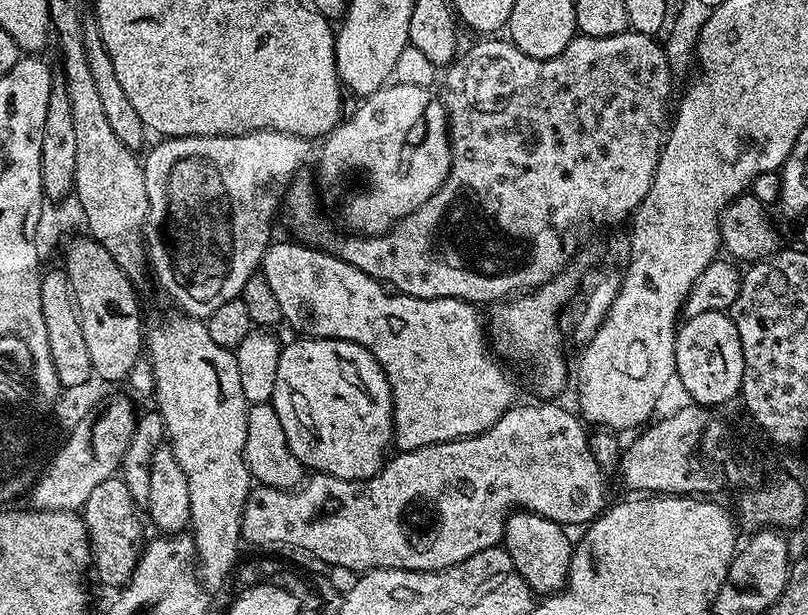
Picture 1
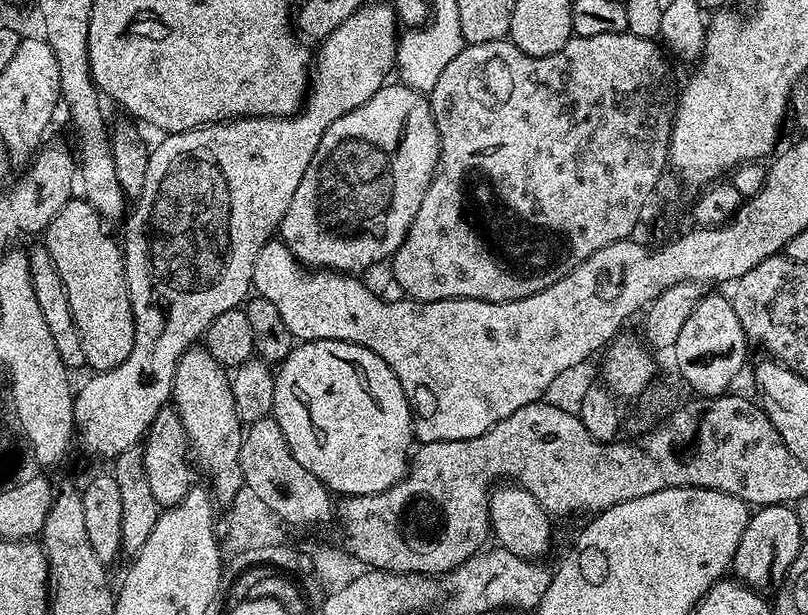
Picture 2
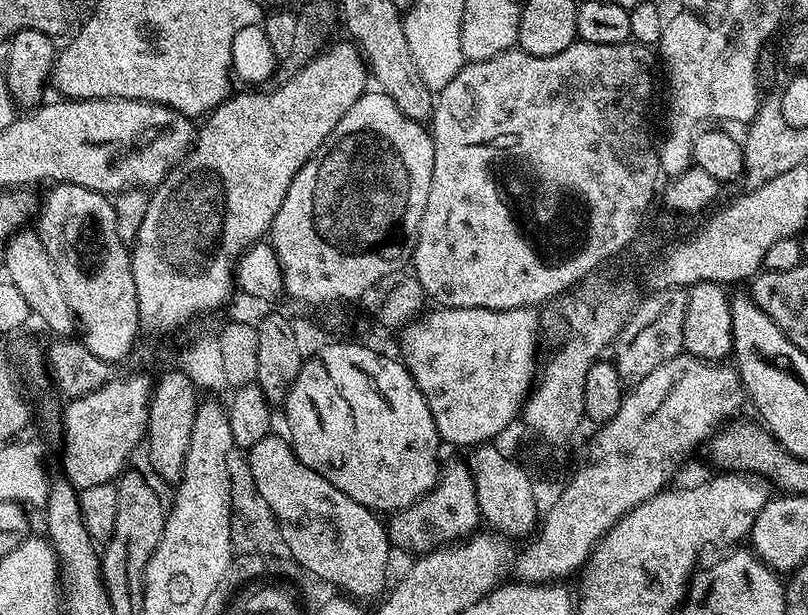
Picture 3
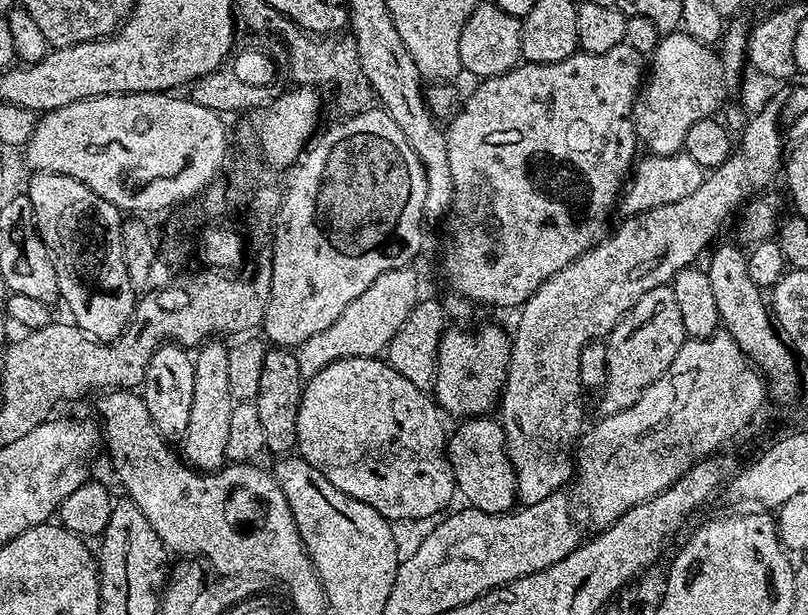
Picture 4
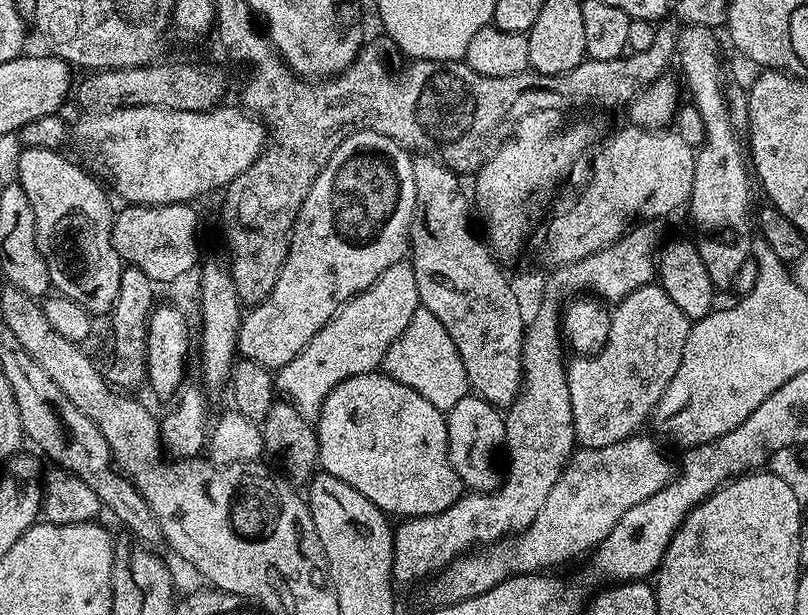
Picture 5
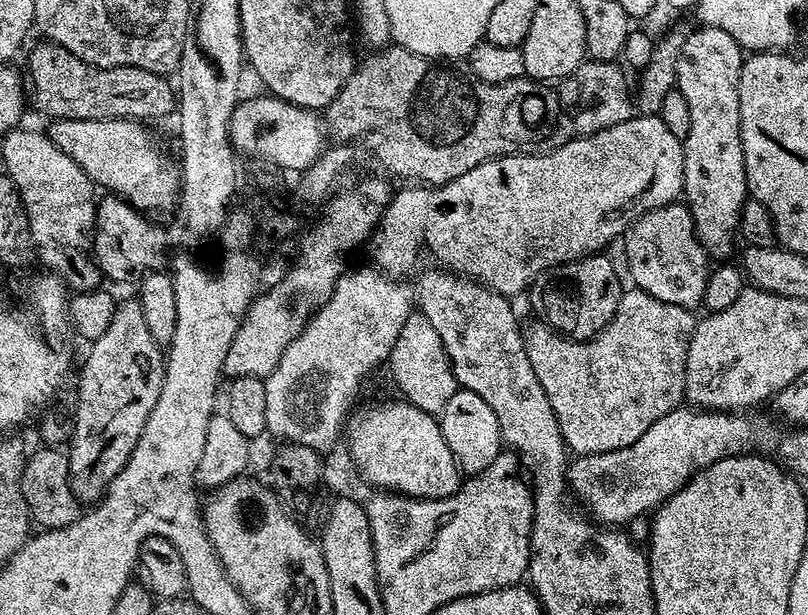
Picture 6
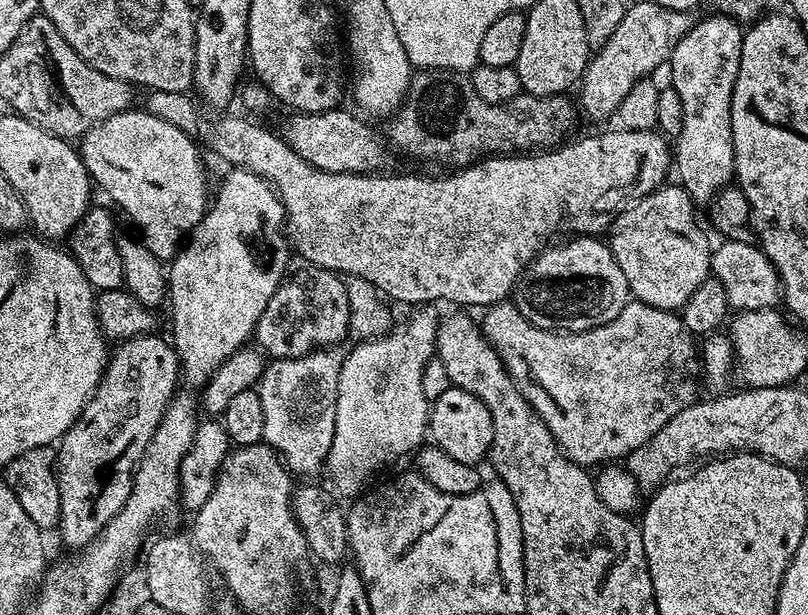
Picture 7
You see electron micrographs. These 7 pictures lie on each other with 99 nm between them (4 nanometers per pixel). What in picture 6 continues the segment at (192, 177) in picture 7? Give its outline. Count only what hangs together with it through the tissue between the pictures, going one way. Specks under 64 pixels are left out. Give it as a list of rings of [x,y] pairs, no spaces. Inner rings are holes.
[[[64,118],[52,120],[46,128],[46,134],[66,158],[74,158],[74,162],[89,178],[93,185],[109,188],[111,195],[119,196],[136,207],[139,212],[156,214],[152,212],[168,212],[175,209],[180,202],[180,170],[175,159],[172,160],[160,149],[158,141],[152,137],[147,123],[139,119],[131,120],[83,120],[82,118]]]

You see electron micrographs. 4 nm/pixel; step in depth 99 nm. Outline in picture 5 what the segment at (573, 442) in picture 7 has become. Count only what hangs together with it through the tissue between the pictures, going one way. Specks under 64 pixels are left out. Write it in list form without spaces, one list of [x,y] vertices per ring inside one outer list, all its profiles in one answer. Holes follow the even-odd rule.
[[[656,282],[643,284],[638,290],[619,300],[611,309],[610,315],[610,338],[603,350],[597,356],[576,356],[566,364],[574,434],[577,445],[582,448],[617,444],[627,436],[637,435],[643,429],[640,427],[649,423],[666,386],[670,386],[674,374],[678,374],[690,327],[688,316],[682,314],[678,306],[674,306],[670,294],[666,294],[666,290]]]

